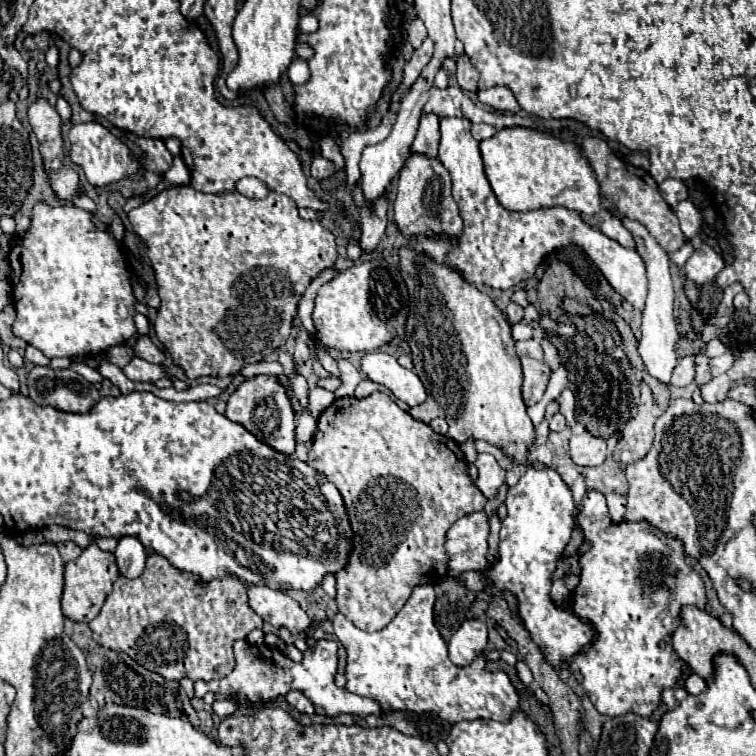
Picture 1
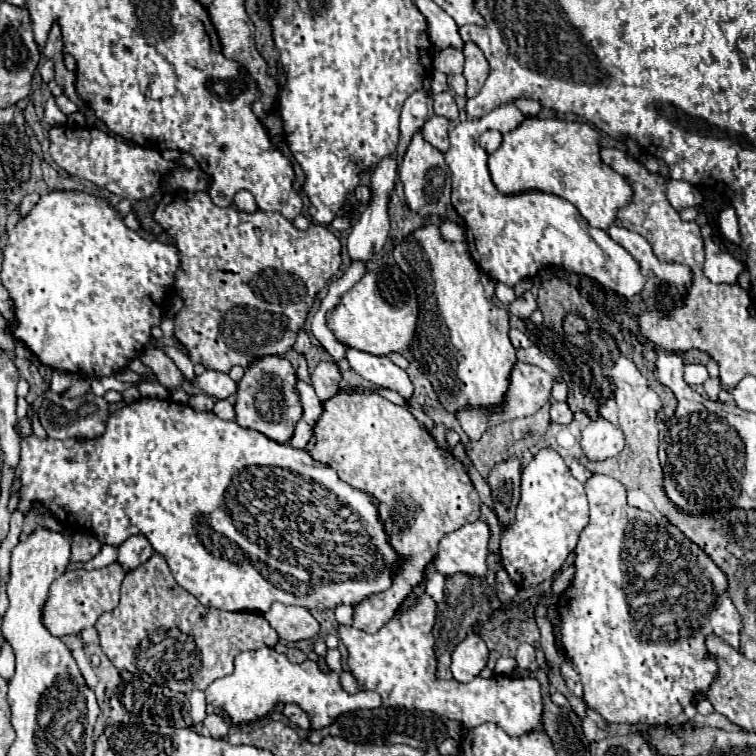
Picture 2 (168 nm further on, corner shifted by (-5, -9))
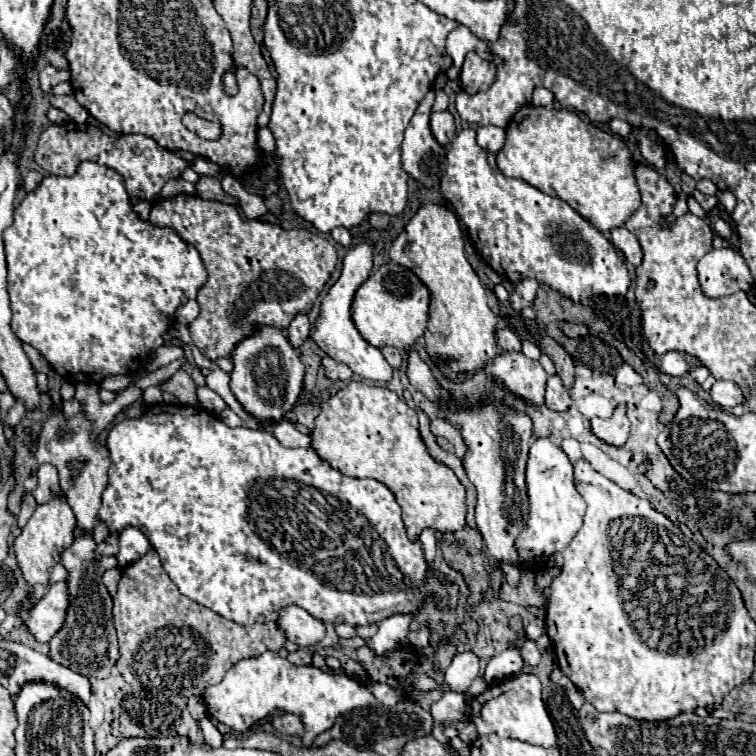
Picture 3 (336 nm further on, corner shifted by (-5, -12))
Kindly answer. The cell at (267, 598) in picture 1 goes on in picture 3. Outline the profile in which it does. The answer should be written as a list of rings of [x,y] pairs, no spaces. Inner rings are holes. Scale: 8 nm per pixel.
[[[288,606],[280,610],[278,626],[286,632],[286,638],[298,644],[300,648],[318,644],[326,634],[324,622],[310,616],[304,608],[298,608],[298,606]]]

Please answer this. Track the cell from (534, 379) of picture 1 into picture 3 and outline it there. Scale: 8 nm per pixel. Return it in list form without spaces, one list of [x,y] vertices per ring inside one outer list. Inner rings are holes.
[[[500,352],[492,360],[490,372],[504,382],[504,386],[530,400],[532,404],[544,404],[544,388],[548,374],[538,360],[530,360],[522,356],[522,352]]]

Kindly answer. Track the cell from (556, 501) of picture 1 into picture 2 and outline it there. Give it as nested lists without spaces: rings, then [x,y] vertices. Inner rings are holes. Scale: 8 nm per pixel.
[[[540,449],[522,469],[522,495],[514,521],[500,539],[502,565],[510,581],[520,589],[536,587],[552,579],[570,551],[576,549],[578,535],[588,521],[588,501],[584,485],[570,475],[564,459],[552,449]]]

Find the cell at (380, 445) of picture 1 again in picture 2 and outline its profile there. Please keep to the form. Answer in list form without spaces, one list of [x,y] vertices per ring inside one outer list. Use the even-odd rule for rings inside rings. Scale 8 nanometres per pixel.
[[[346,387],[322,407],[322,417],[314,425],[314,461],[330,465],[344,483],[374,497],[388,541],[400,561],[406,561],[394,573],[390,589],[370,595],[354,607],[352,627],[376,633],[394,617],[410,589],[422,583],[426,567],[438,555],[438,541],[446,533],[476,521],[482,501],[462,461],[440,447],[404,407],[376,393],[346,393]]]

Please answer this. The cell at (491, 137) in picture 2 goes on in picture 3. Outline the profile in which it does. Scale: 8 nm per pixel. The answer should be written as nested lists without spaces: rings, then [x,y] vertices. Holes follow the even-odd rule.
[[[478,126],[476,128],[476,140],[484,150],[496,154],[506,142],[506,132],[498,126]]]

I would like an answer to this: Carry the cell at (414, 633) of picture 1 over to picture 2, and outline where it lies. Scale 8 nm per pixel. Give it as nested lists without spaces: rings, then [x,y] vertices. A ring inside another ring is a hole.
[[[428,593],[418,597],[414,609],[406,613],[396,613],[378,633],[370,635],[354,627],[340,625],[338,637],[348,649],[348,667],[354,675],[360,691],[376,691],[382,697],[384,705],[432,711],[442,717],[450,717],[462,723],[466,729],[478,727],[486,721],[502,727],[510,737],[518,737],[540,729],[542,715],[542,697],[540,683],[532,677],[506,677],[494,675],[490,679],[476,677],[470,683],[444,681],[436,679],[436,649],[432,627],[436,621],[436,603]]]

